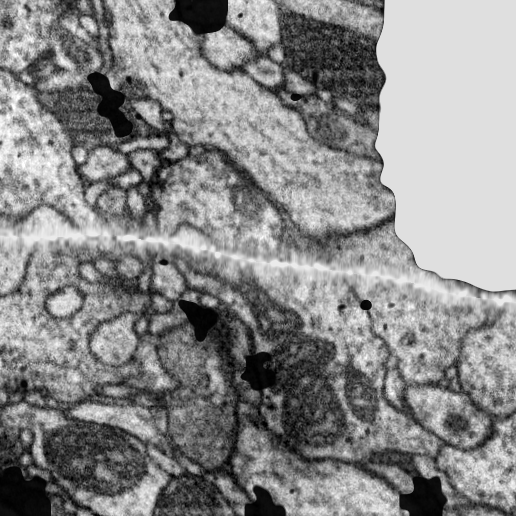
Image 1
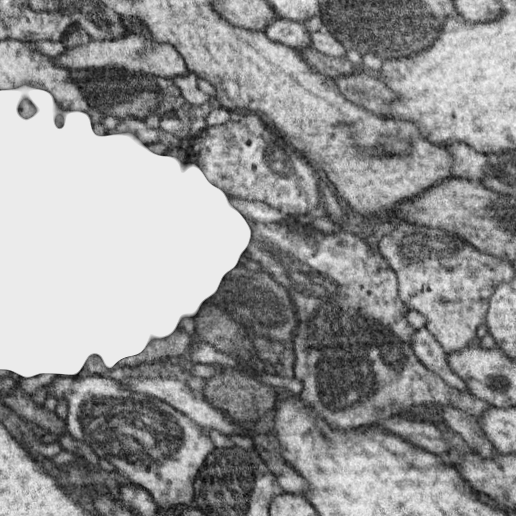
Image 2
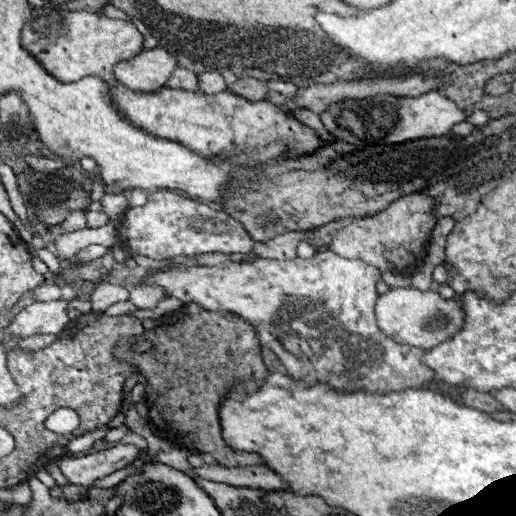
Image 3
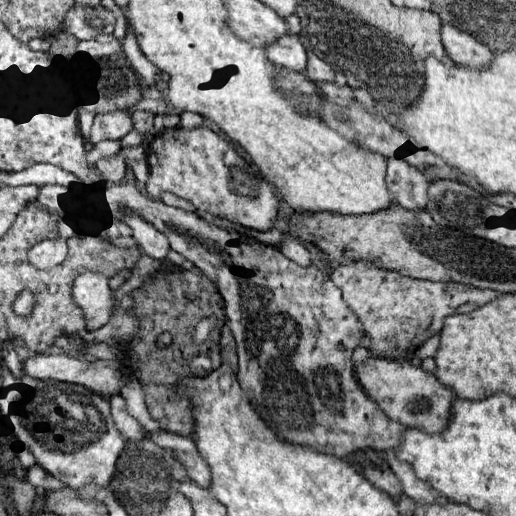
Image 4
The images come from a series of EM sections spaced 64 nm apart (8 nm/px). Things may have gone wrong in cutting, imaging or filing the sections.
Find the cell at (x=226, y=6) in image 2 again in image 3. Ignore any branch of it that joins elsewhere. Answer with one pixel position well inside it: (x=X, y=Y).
(x=151, y=70)

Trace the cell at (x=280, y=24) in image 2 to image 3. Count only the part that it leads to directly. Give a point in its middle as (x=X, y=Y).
(x=179, y=78)

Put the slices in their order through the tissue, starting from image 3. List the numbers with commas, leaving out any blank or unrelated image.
3, 4, 1, 2

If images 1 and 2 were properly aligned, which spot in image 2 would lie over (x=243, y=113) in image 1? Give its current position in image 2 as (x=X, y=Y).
(x=278, y=79)

